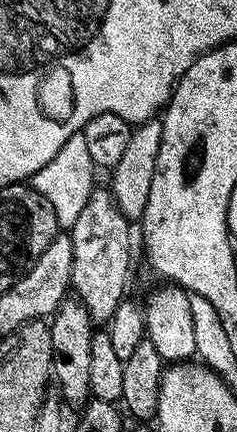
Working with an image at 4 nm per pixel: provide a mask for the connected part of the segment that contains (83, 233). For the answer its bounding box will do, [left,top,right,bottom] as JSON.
[67,188,130,323]

